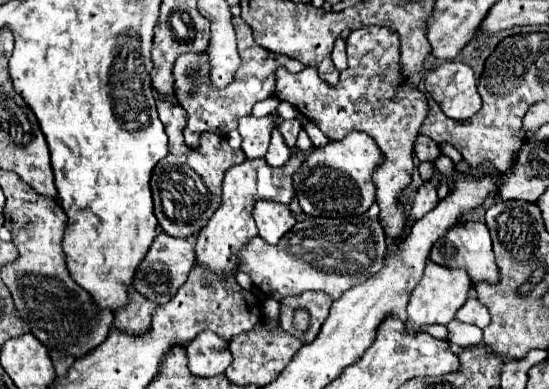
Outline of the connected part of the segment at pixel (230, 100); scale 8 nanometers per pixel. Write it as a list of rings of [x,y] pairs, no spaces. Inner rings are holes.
[[[234,17],[234,31],[236,31],[236,41],[238,41],[238,55],[242,59],[240,69],[234,73],[234,83],[230,87],[218,89],[210,87],[210,67],[206,67],[206,53],[190,53],[190,55],[180,55],[174,61],[172,75],[174,75],[174,97],[178,103],[186,109],[188,121],[184,127],[184,141],[190,149],[198,149],[198,137],[202,133],[216,133],[216,135],[226,135],[228,131],[238,127],[238,119],[244,115],[252,113],[254,103],[270,97],[274,93],[276,85],[276,69],[286,67],[290,73],[298,73],[304,69],[302,63],[284,57],[284,55],[274,55],[270,51],[262,51],[260,45],[254,43],[250,27],[240,19]]]

